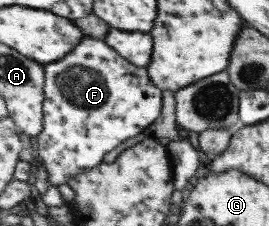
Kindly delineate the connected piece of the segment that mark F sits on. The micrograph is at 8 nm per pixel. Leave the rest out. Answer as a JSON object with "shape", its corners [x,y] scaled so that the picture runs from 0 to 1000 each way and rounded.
{"shape":[[[316,159],[294,199],[260,235],[242,243],[234,261],[160,288],[171,314],[167,354],[167,447],[164,447],[164,575],[138,602],[145,717],[160,726],[175,757],[178,814],[212,823],[249,810],[249,796],[271,779],[294,774],[301,761],[368,739],[405,695],[420,690],[424,659],[435,659],[457,624],[472,615],[509,619],[524,593],[561,544],[576,544],[599,518],[599,482],[606,482],[606,398],[584,385],[558,345],[543,296],[517,296],[509,283],[487,279],[442,230],[413,208],[387,173],[349,168],[346,159]]]}

